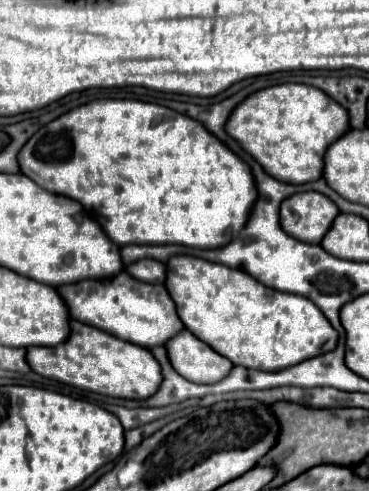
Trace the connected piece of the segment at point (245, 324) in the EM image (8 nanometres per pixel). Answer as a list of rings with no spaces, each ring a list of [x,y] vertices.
[[[176,255],[168,263],[166,287],[174,297],[186,329],[210,345],[234,365],[280,371],[306,359],[330,353],[338,345],[338,333],[324,313],[306,297],[270,289],[246,271],[190,255]]]

